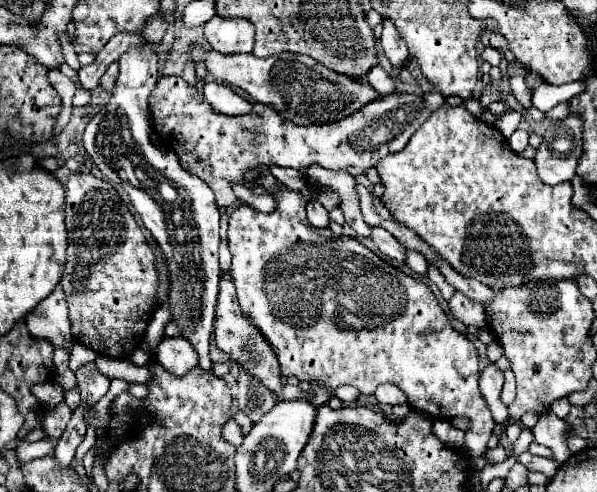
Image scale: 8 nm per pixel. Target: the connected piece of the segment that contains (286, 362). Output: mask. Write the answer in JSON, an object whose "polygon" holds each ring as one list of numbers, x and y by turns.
{"polygon":[[263,172,261,176,255,178,255,182,265,192,275,196,277,208,273,212,269,212,269,214,259,212,259,210,255,210,249,204,243,204,243,206,235,208,235,212,231,214,231,220,229,220,229,250,231,250,231,256,233,256,233,260,231,260,231,274,233,274,233,280,235,280,239,304,243,308,243,312,253,320,253,324,261,330,261,334,271,342,271,346,273,346,273,350,277,352,277,358,279,358,281,374,283,376,295,376,299,380,325,382,325,386,329,386,333,390,339,388,339,386,349,384,349,386,355,386,361,394,373,394,375,388,385,384,385,382,395,384,395,386,399,386,407,394,409,404,415,410,431,414,433,418,449,420,453,416,469,416,471,418,471,428,465,434,465,446,471,450,471,456,481,456,487,450,487,440,489,440,489,436,493,432,495,420,493,420,491,410,485,404,485,400,481,400,481,390,477,388,477,380,479,380,479,354,477,354,475,344,467,336,459,334,451,326,447,314,443,312,443,308,435,300,435,296,429,290,429,286,425,286,419,280,413,280,411,276,403,274,399,268,395,268,389,262,381,260,377,254,373,254,369,248,365,248,359,240,355,240,351,236,335,236,329,226,327,228,313,228,309,224,309,220,307,220,307,214,305,214,307,200,303,198,303,194,301,192,293,192,285,184,281,184,271,172]]}

